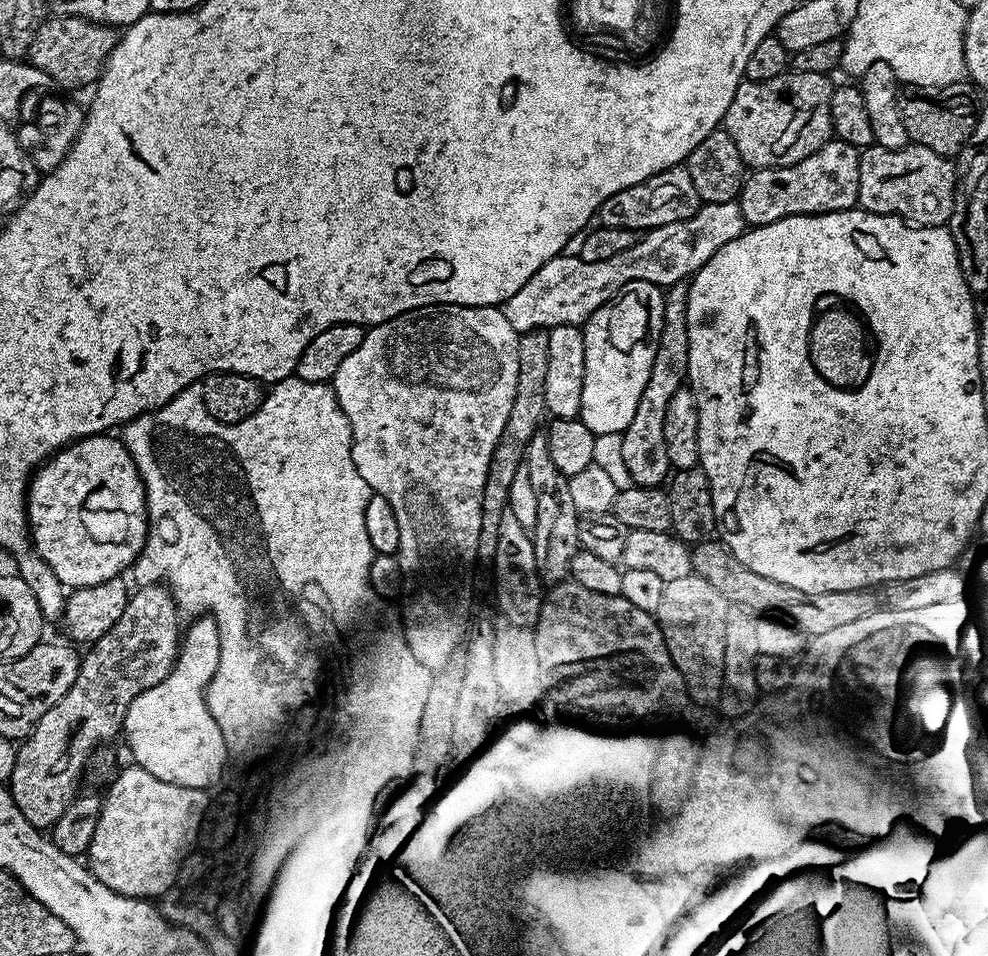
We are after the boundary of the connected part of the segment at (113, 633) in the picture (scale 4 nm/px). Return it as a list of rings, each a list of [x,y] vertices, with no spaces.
[[[148,582],[131,593],[126,602],[126,610],[122,610],[122,618],[118,618],[118,622],[114,622],[114,626],[110,626],[110,630],[106,630],[106,634],[102,634],[102,638],[91,641],[92,648],[87,653],[83,653],[80,669],[74,678],[74,682],[70,686],[70,690],[66,690],[66,694],[62,694],[62,698],[58,698],[58,702],[54,706],[50,706],[50,710],[46,710],[46,714],[42,714],[40,721],[32,727],[29,736],[25,736],[22,743],[16,749],[16,761],[14,762],[14,770],[10,774],[10,778],[6,782],[6,787],[12,801],[18,806],[18,810],[22,810],[22,814],[26,818],[26,822],[30,822],[35,828],[41,830],[51,829],[54,822],[58,822],[58,818],[62,818],[62,814],[66,810],[66,806],[77,795],[76,779],[80,776],[80,771],[84,768],[84,763],[89,763],[90,757],[97,751],[103,740],[117,739],[118,733],[121,731],[124,723],[124,714],[128,709],[130,701],[144,688],[154,686],[158,682],[162,682],[162,678],[166,678],[168,673],[172,671],[172,665],[176,659],[178,651],[178,628],[176,632],[176,616],[178,617],[178,606],[172,601],[172,594],[167,587],[161,586],[156,582]]]

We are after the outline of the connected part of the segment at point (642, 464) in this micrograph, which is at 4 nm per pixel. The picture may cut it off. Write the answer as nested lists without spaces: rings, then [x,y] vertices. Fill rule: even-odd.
[[[687,283],[671,284],[664,292],[662,330],[658,338],[658,350],[654,354],[654,366],[650,366],[650,382],[646,382],[642,398],[638,398],[638,410],[634,410],[630,426],[626,426],[622,433],[622,458],[626,458],[627,469],[637,484],[663,485],[670,472],[666,454],[666,410],[670,406],[672,395],[683,387],[688,379],[690,334],[686,326],[687,305]]]

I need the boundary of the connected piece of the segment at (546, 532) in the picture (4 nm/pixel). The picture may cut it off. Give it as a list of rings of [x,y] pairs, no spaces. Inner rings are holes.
[[[539,430],[530,440],[525,456],[525,468],[530,475],[534,495],[537,497],[535,526],[532,529],[535,542],[535,554],[540,559],[540,569],[551,581],[563,579],[571,569],[574,554],[579,551],[580,513],[574,504],[570,491],[570,478],[556,466],[550,454],[549,440],[545,431]]]

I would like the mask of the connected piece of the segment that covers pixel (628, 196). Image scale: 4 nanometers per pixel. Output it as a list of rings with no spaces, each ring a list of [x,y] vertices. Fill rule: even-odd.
[[[677,166],[662,170],[649,180],[638,182],[626,190],[618,190],[618,194],[610,194],[610,198],[602,202],[598,220],[603,226],[647,230],[666,226],[670,222],[678,222],[682,218],[690,218],[700,206],[701,201],[697,191],[694,190],[687,167]]]

